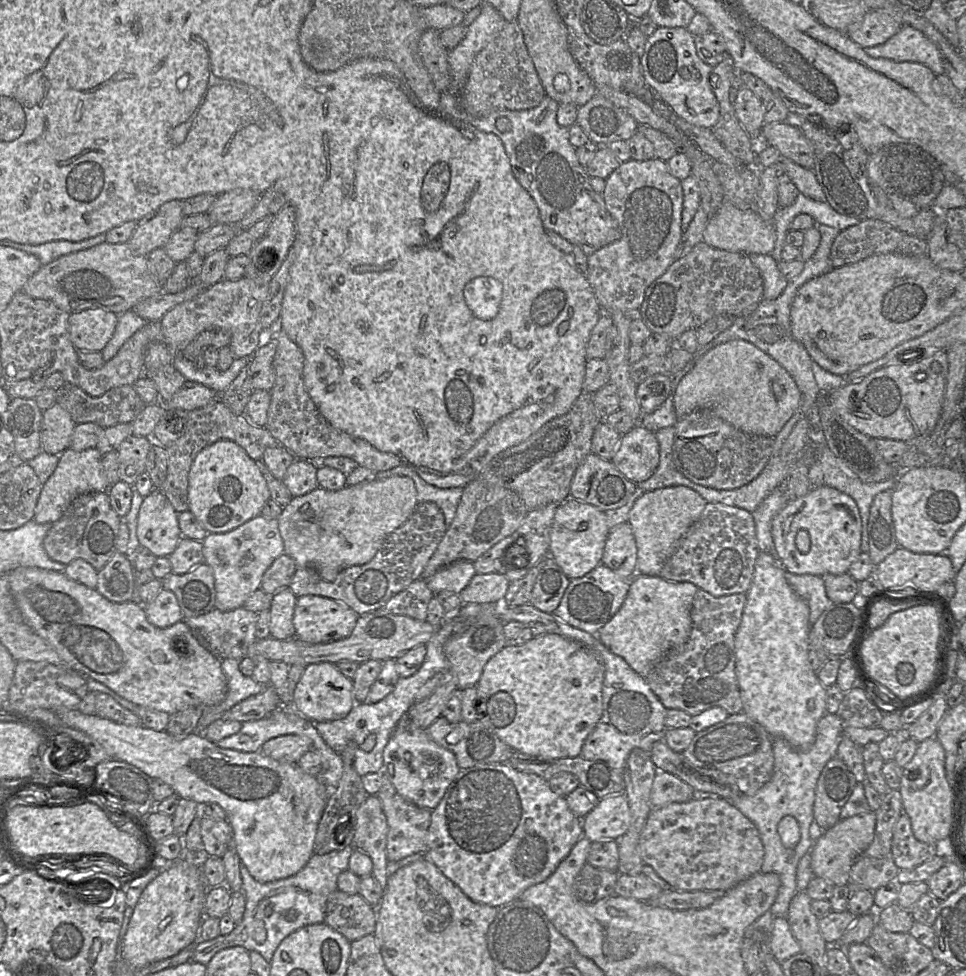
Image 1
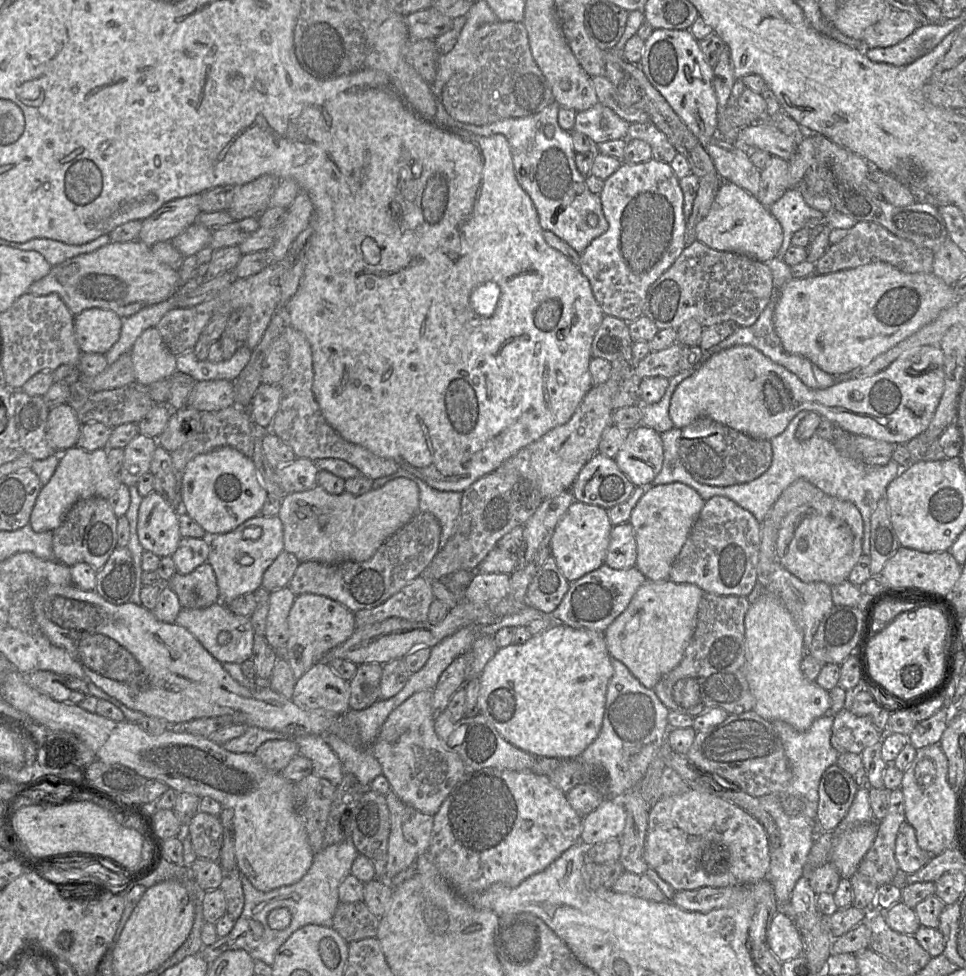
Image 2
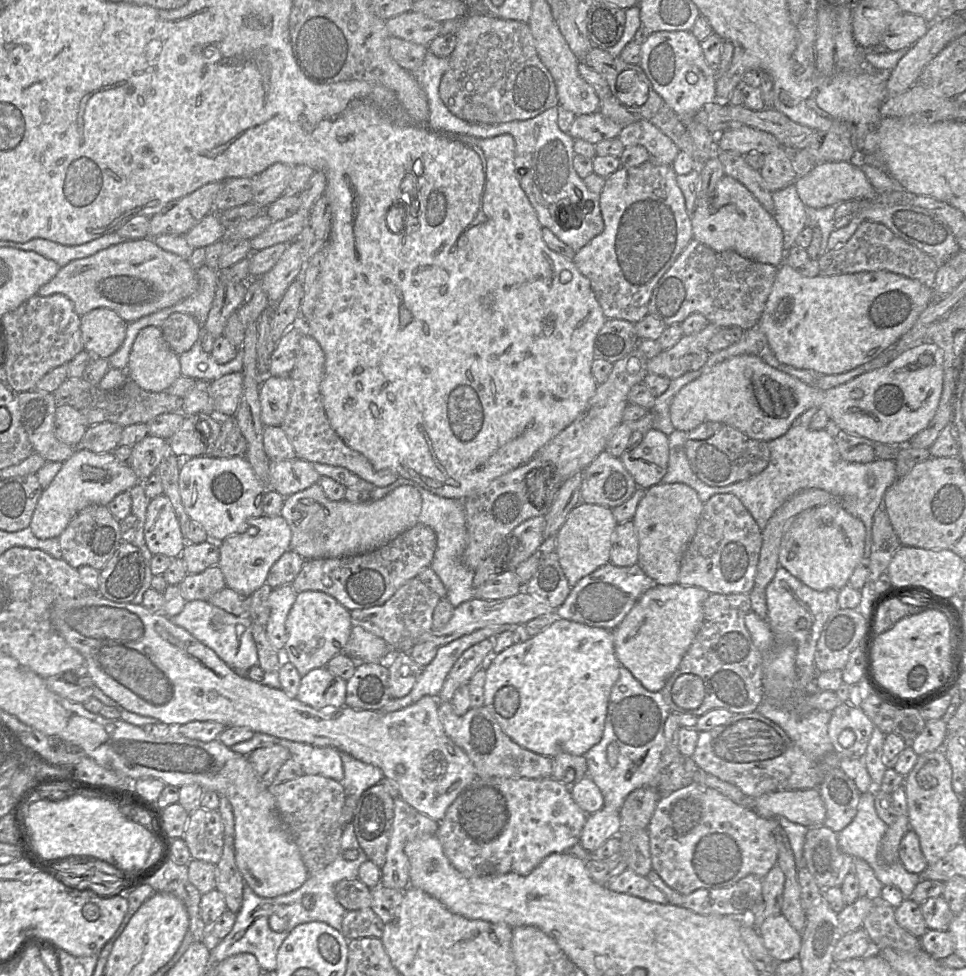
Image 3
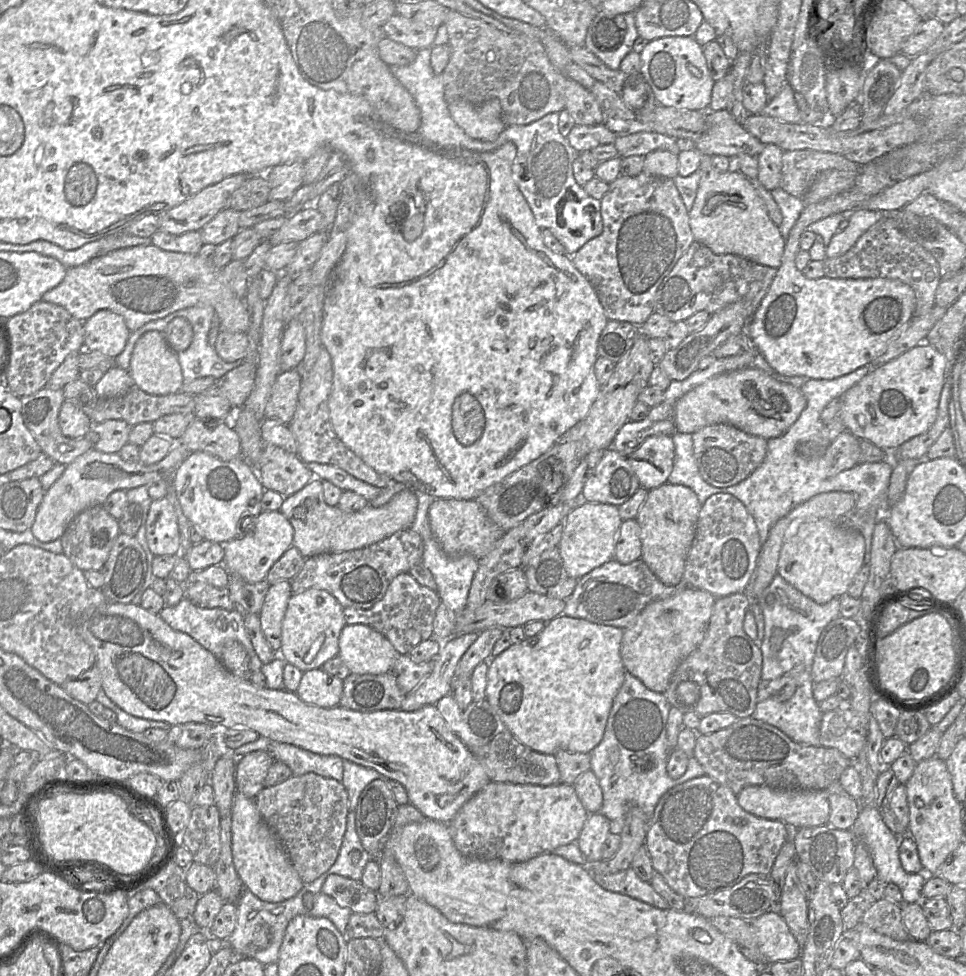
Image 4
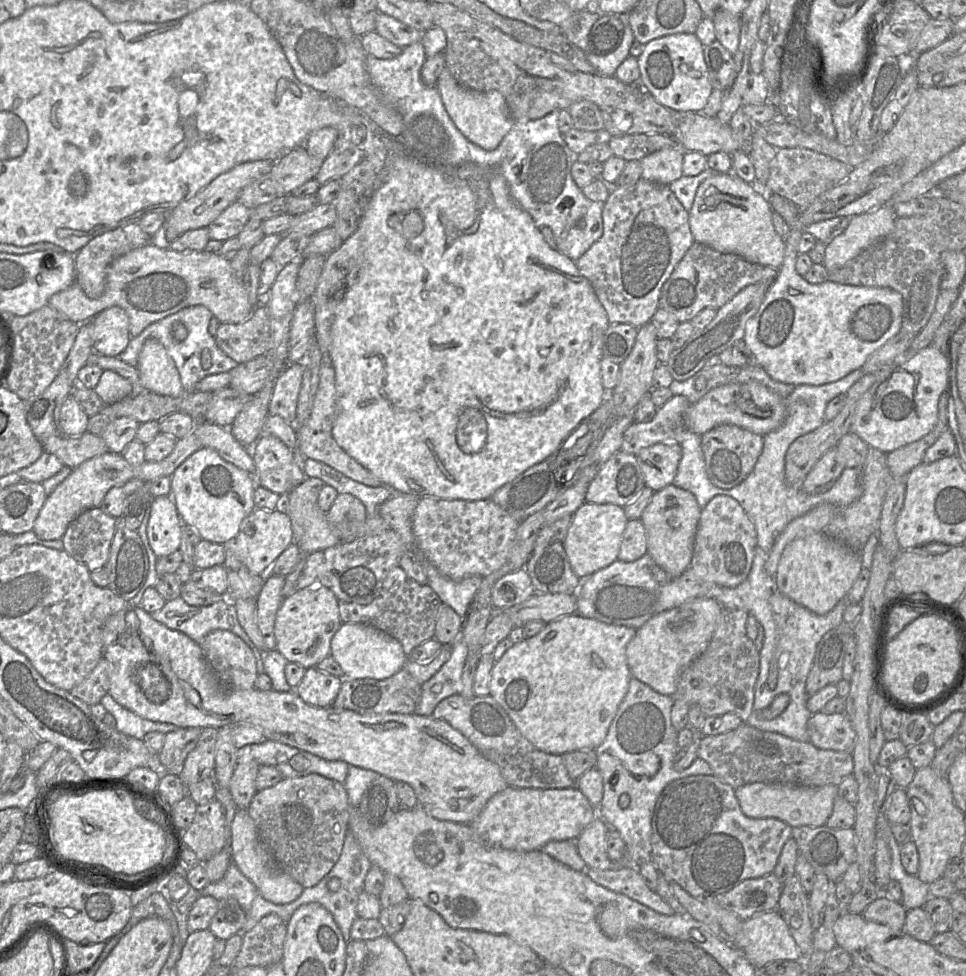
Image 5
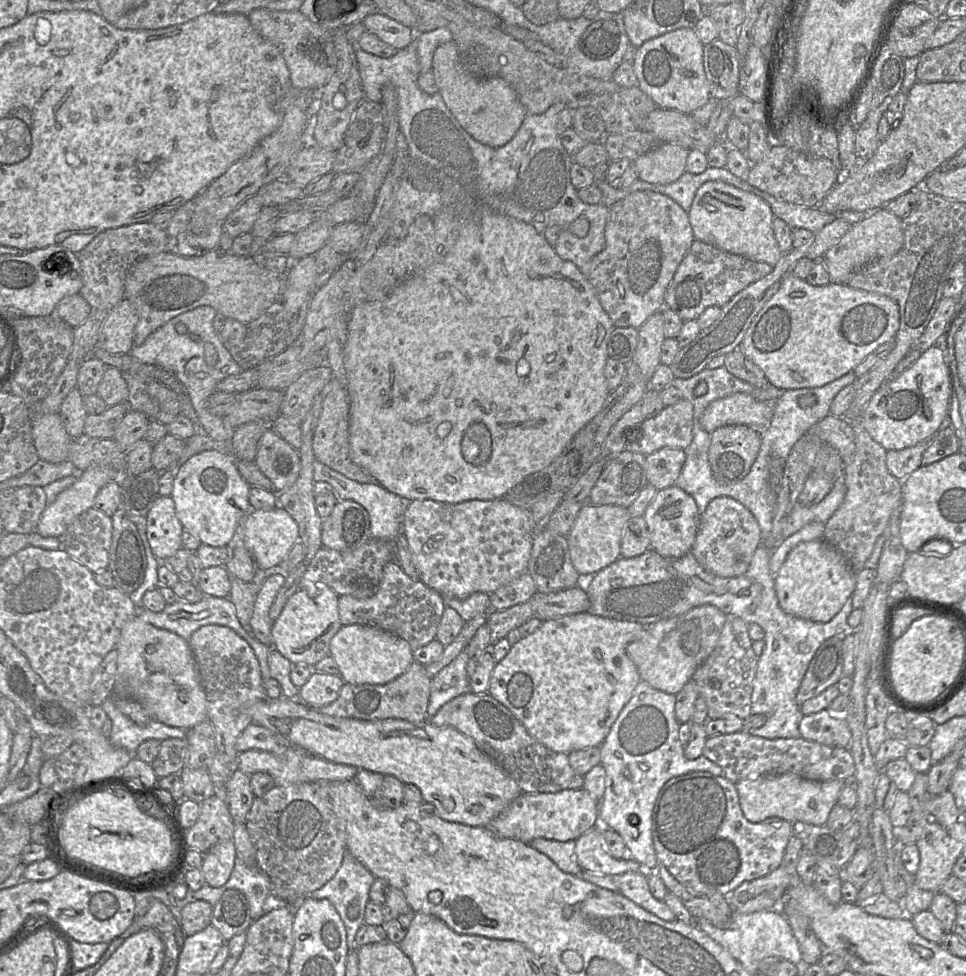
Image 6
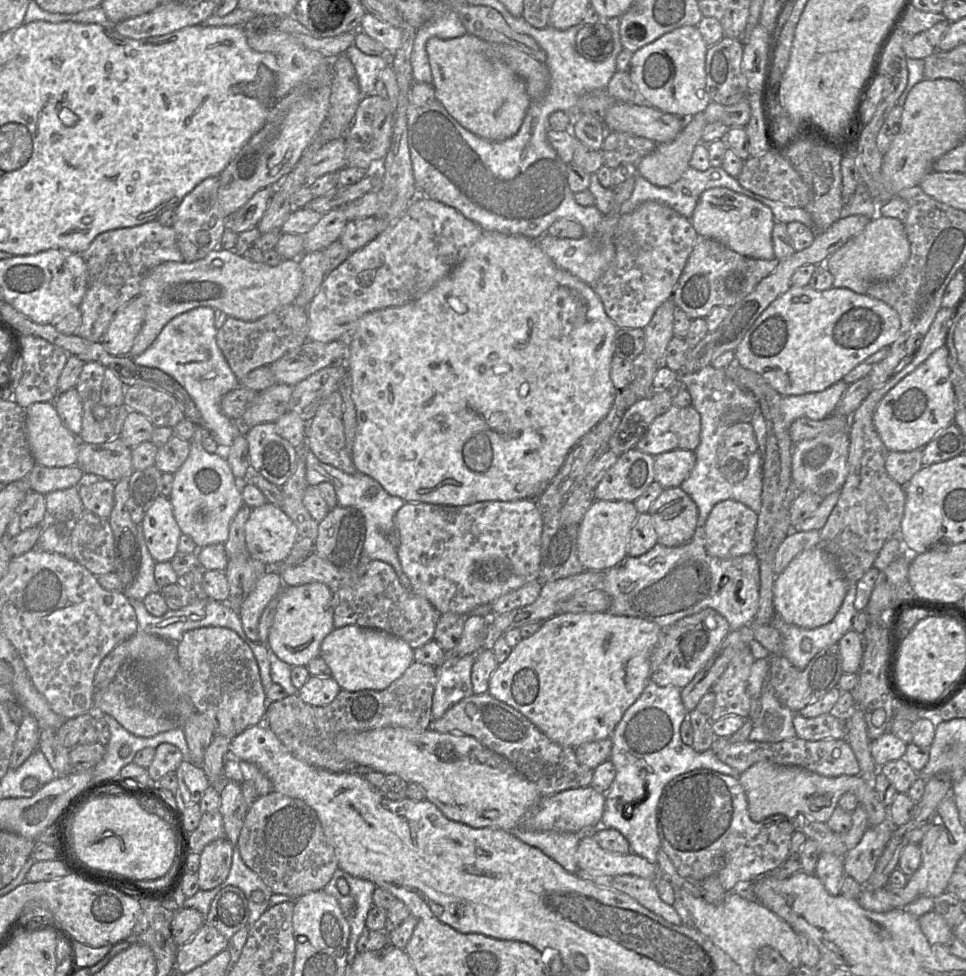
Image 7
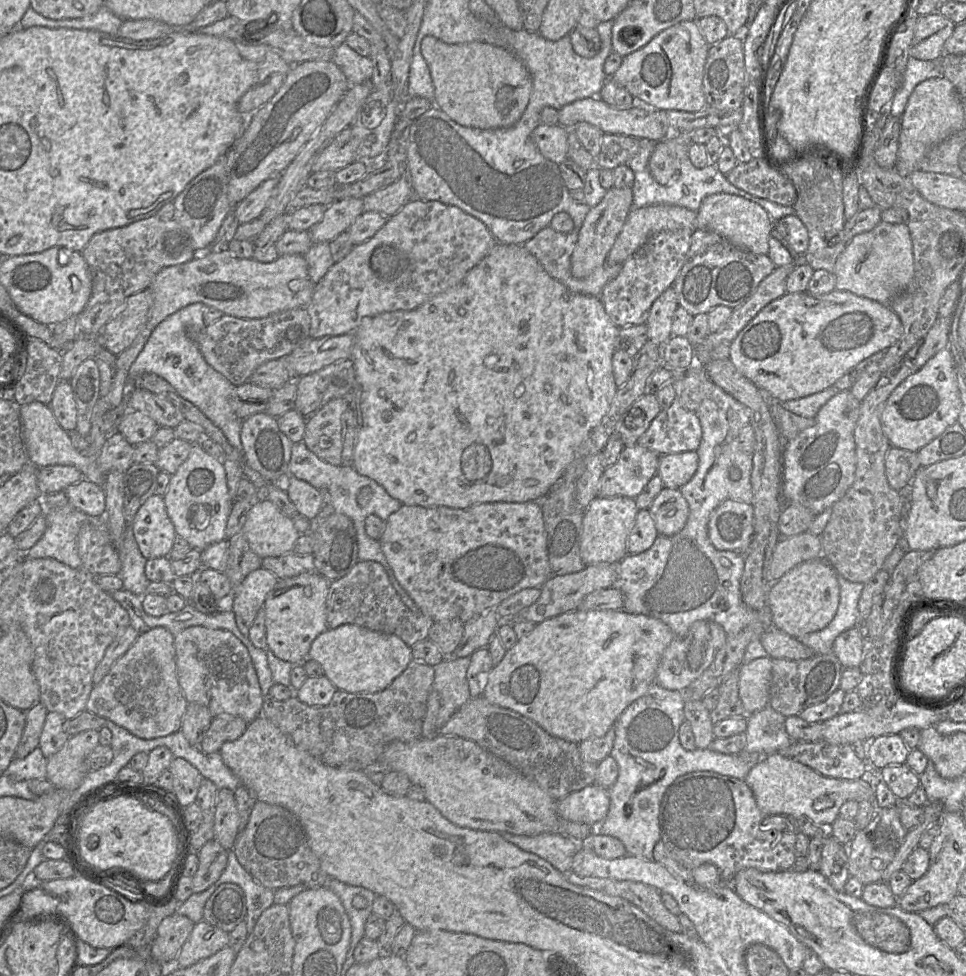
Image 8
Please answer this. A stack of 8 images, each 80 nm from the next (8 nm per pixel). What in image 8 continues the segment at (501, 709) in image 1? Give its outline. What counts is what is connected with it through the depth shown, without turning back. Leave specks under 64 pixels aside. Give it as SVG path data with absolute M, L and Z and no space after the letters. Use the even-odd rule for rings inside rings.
M575 610L547 619L536 625L535 629L507 651L502 661L495 665L487 676L487 683L483 692L490 703L503 708L514 710L533 720L550 735L580 744L590 738L600 738L615 725L621 714L637 699L646 694L656 682L656 672L663 652L675 635L671 629L659 619L642 614L631 614L622 610Z

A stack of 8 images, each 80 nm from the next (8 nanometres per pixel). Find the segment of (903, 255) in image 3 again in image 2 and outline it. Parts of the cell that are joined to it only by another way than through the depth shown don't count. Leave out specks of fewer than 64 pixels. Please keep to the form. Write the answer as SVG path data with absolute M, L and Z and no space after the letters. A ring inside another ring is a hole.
M858 222L836 244L830 244L824 255L815 263L817 274L829 274L856 268L873 262L884 262L905 273L932 273L933 252L913 242L901 239L874 222Z

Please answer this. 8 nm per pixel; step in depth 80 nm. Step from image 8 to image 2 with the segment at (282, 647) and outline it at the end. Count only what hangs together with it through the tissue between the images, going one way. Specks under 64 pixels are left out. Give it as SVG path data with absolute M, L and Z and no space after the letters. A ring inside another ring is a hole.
M304 593L296 596L288 615L289 637L282 657L298 680L312 666L323 661L334 647L347 641L356 629L354 613L342 604L322 595Z

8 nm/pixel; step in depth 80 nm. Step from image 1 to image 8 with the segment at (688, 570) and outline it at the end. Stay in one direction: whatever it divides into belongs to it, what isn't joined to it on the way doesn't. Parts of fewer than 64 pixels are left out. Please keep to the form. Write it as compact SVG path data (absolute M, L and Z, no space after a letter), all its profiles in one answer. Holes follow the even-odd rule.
M727 499L710 515L708 536L716 550L746 553L753 533L754 508L752 504Z

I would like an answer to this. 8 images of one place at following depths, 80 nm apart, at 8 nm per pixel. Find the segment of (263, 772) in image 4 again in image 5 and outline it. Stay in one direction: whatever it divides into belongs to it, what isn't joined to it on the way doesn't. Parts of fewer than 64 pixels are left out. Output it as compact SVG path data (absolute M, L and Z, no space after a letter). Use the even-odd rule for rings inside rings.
M256 761L236 765L229 791L238 809L247 809L257 793L255 781L259 767Z

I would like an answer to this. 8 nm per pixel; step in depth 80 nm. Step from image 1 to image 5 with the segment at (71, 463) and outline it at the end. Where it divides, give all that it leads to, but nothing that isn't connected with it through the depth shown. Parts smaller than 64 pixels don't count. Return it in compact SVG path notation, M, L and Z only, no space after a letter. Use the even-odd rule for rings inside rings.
M191 432L185 437L177 439L173 451L159 462L145 461L139 466L132 466L122 455L112 452L107 452L88 459L78 467L74 468L70 475L47 496L46 501L35 520L33 531L37 537L42 540L61 539L65 534L68 525L83 511L99 507L106 493L112 487L123 487L125 483L132 479L153 482L160 477L171 477L179 465L202 447L201 442Z

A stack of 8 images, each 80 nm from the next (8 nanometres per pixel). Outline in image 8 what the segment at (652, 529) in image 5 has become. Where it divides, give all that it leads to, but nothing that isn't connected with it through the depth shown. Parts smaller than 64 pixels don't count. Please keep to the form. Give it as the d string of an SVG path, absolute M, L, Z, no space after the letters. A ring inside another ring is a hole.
M665 487L654 499L649 511L658 533L673 536L685 526L689 506L680 489Z

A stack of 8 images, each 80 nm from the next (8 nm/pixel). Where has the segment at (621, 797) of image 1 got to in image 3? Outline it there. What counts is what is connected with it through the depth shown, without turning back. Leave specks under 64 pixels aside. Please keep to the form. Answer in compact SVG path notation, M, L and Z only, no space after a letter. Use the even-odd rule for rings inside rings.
M603 807L593 814L588 814L579 844L589 853L593 853L608 839L617 836L619 830L620 812Z

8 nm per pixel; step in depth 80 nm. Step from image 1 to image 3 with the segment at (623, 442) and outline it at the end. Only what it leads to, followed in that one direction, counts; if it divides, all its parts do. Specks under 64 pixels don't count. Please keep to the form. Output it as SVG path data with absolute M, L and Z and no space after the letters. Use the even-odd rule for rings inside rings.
M651 428L619 457L638 487L648 489L661 482L669 460L668 436Z

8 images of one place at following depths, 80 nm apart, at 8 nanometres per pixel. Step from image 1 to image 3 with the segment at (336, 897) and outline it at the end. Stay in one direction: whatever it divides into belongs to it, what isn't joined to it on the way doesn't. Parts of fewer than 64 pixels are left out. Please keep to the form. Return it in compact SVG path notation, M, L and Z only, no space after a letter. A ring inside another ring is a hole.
M370 907L347 911L342 920L341 933L346 940L366 937L380 939L384 925Z

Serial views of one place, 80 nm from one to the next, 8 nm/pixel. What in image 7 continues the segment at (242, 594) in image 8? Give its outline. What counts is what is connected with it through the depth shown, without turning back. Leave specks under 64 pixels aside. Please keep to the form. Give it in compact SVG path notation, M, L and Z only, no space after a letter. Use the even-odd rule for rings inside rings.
M269 569L257 581L254 589L238 609L243 630L246 636L253 642L259 643L258 625L260 617L267 604L284 587L277 569Z

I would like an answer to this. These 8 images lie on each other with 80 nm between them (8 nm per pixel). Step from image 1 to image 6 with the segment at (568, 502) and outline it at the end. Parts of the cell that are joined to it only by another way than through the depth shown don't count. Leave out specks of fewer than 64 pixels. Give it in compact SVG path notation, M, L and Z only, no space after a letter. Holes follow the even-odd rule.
M583 504L567 535L572 564L583 578L592 577L621 557L622 538L630 519L628 508L623 506Z

